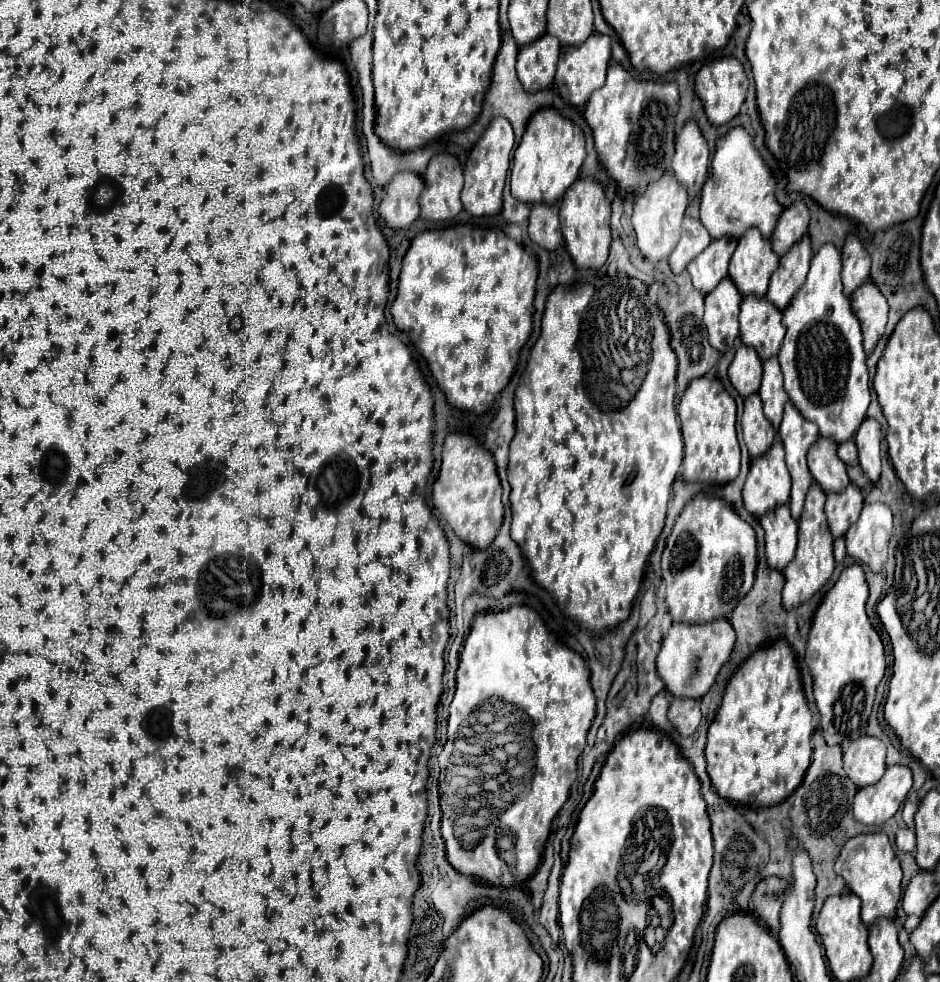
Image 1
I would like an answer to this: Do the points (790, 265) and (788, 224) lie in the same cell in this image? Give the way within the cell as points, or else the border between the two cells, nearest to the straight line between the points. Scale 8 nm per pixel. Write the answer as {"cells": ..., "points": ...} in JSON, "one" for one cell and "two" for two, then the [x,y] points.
{"cells":"two","points":[[780,257],[787,254],[795,244],[798,244],[808,235]]}

